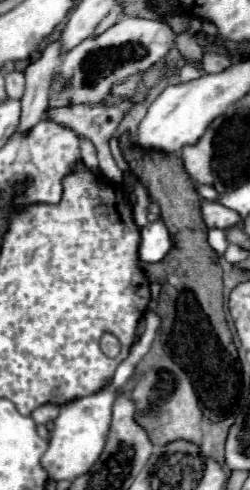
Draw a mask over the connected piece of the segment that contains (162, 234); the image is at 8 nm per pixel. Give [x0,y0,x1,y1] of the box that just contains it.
[140,218,172,264]

